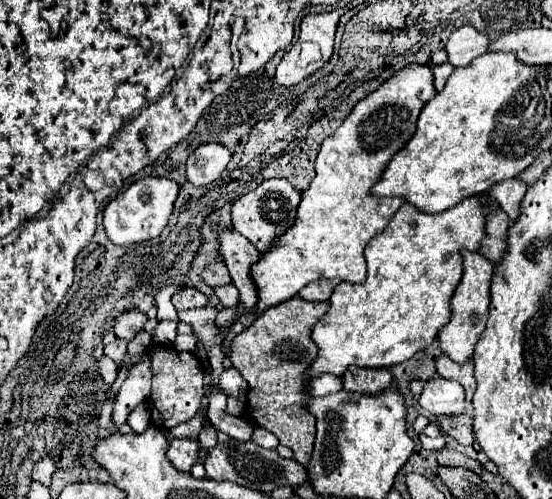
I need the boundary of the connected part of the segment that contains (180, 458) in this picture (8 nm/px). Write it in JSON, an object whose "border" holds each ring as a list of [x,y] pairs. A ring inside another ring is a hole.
{"border":[[[175,438],[169,444],[167,456],[171,460],[171,464],[181,470],[181,472],[189,472],[191,466],[197,462],[197,452],[199,452],[199,440],[197,438]]]}

